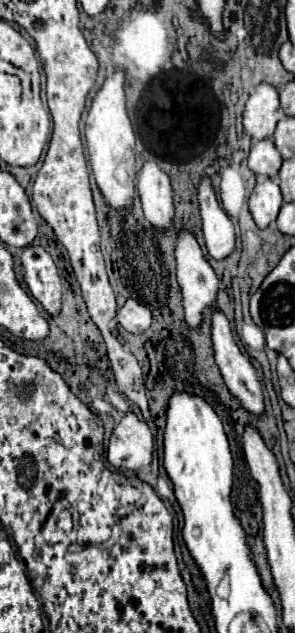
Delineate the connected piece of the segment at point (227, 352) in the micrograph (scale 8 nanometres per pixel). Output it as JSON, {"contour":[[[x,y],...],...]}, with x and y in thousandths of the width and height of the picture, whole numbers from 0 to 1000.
{"contour":[[[725,480],[725,496],[719,496],[719,540],[725,540],[725,562],[732,562],[732,575],[753,588],[753,597],[780,616],[780,622],[814,635],[814,641],[861,654],[861,657],[888,657],[895,654],[895,626],[888,626],[888,610],[875,600],[875,591],[861,585],[861,578],[847,575],[847,569],[814,556],[814,550],[793,540],[786,531],[786,518],[780,509],[766,506],[766,499],[732,487]]]}

